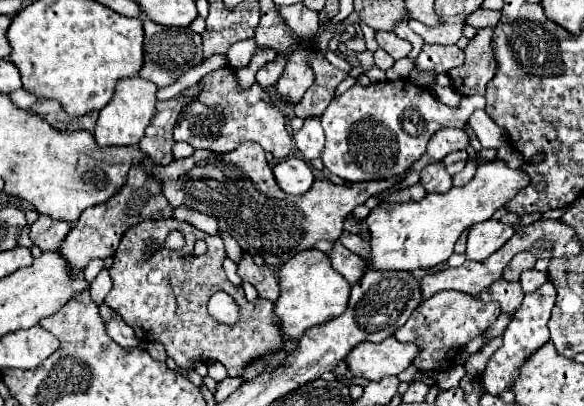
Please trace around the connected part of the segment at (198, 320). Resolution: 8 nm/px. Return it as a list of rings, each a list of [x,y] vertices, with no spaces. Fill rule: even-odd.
[[[175,217],[163,221],[141,221],[141,225],[133,225],[123,235],[113,255],[113,267],[109,269],[113,289],[105,297],[105,303],[137,331],[137,337],[141,341],[163,343],[167,355],[175,359],[181,369],[191,367],[191,359],[219,361],[227,367],[229,377],[239,377],[251,359],[281,349],[283,339],[279,317],[275,315],[275,303],[267,299],[249,303],[243,295],[243,289],[231,285],[225,277],[225,259],[227,253],[219,233],[201,233],[201,229],[193,227],[187,221],[177,221]],[[173,229],[183,231],[187,239],[179,251],[169,251],[163,247],[167,233]],[[197,239],[207,241],[205,255],[193,253],[193,243]],[[149,245],[157,245],[153,249],[155,253],[147,253]],[[219,289],[227,291],[237,301],[237,305],[243,305],[241,321],[235,327],[217,323],[207,313],[207,301]]]

